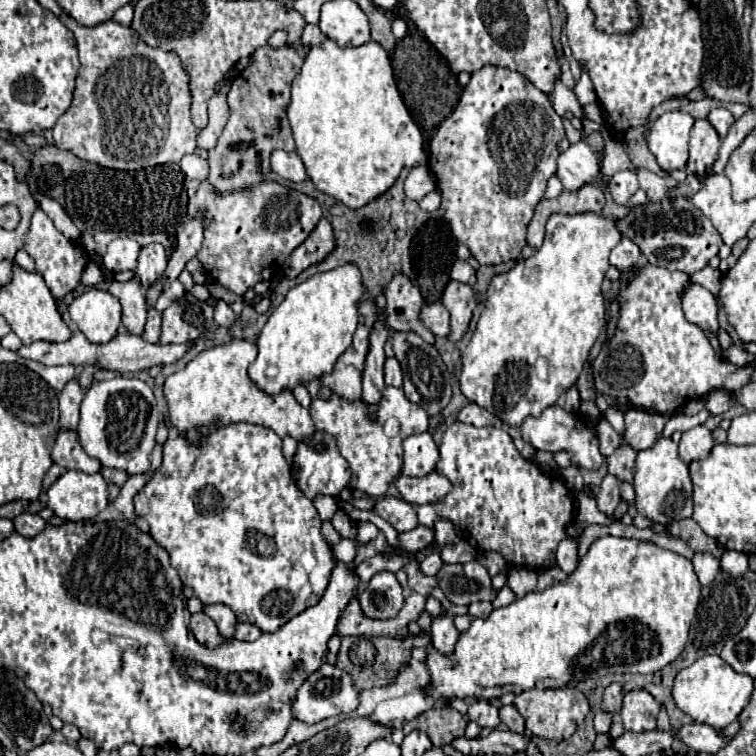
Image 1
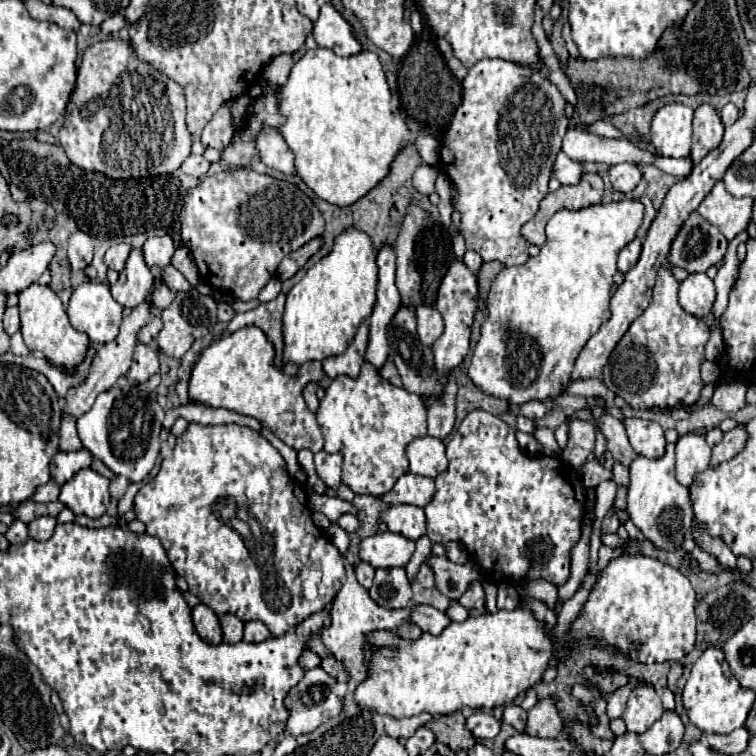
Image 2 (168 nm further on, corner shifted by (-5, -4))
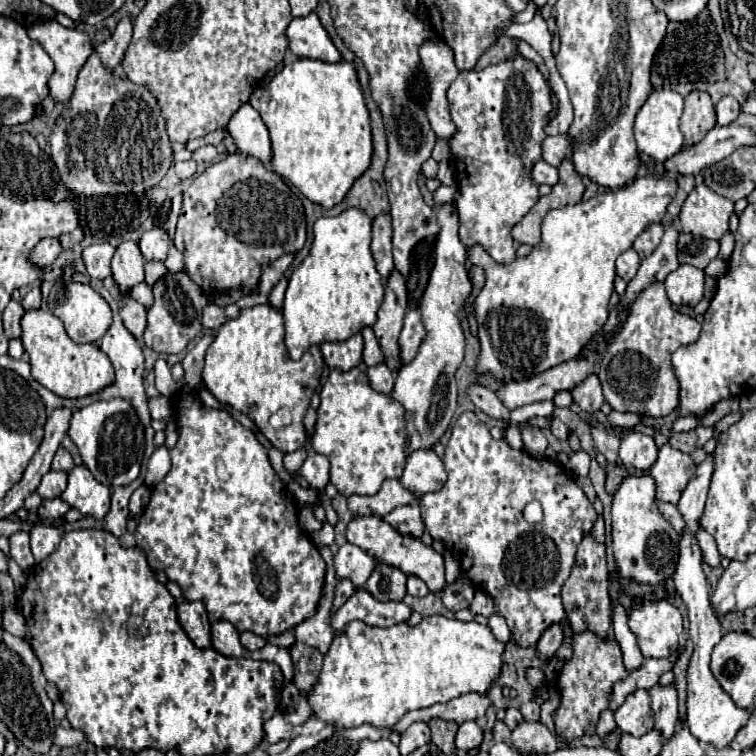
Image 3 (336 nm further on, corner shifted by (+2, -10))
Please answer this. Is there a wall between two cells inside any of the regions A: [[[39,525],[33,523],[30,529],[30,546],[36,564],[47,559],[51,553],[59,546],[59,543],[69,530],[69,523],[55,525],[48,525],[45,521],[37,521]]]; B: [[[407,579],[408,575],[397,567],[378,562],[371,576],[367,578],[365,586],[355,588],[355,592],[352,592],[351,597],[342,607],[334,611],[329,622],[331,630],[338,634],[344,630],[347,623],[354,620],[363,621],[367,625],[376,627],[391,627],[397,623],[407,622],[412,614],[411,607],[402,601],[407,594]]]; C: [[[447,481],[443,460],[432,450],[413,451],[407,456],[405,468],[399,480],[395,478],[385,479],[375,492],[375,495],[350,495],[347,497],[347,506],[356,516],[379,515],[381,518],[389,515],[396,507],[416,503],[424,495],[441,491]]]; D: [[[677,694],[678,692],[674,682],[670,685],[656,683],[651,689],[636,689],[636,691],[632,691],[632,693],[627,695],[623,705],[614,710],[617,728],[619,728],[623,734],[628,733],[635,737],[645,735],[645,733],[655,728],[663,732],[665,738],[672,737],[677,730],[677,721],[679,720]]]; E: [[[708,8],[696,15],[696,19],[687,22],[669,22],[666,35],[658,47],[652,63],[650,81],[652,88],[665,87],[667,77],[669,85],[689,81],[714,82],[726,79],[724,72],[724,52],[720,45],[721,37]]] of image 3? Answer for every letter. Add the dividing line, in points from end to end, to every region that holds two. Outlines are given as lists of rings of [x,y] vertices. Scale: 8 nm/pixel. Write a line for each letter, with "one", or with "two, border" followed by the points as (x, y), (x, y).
A: one
B: two, border (363, 588), (366, 588), (381, 601), (387, 599), (401, 600)
C: two, border (398, 481), (408, 490), (417, 500)
D: two, border (648, 690), (651, 709), (654, 727)
E: one

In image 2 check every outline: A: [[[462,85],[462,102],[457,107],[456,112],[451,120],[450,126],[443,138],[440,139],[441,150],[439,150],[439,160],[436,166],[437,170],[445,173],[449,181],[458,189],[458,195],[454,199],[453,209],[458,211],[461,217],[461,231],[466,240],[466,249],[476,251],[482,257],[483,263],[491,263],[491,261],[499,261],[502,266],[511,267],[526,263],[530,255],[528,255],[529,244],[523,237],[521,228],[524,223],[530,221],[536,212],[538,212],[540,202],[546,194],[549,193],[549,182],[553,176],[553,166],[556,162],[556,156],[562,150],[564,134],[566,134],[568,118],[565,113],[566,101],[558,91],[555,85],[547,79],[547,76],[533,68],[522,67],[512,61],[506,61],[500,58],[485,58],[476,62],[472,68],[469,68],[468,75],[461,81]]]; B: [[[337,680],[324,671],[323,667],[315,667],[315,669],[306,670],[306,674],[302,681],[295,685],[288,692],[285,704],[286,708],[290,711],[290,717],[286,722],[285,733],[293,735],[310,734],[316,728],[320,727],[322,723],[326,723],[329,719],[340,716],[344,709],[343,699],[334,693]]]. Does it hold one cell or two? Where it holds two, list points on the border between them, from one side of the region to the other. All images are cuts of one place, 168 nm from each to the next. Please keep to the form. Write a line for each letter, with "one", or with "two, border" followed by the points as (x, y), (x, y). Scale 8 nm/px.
A: one
B: one

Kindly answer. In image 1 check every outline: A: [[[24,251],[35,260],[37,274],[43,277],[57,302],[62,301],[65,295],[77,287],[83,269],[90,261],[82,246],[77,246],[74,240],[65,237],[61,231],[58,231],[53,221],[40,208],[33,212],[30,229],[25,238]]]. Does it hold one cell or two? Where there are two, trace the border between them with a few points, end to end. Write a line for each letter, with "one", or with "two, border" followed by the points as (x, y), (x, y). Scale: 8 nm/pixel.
A: one

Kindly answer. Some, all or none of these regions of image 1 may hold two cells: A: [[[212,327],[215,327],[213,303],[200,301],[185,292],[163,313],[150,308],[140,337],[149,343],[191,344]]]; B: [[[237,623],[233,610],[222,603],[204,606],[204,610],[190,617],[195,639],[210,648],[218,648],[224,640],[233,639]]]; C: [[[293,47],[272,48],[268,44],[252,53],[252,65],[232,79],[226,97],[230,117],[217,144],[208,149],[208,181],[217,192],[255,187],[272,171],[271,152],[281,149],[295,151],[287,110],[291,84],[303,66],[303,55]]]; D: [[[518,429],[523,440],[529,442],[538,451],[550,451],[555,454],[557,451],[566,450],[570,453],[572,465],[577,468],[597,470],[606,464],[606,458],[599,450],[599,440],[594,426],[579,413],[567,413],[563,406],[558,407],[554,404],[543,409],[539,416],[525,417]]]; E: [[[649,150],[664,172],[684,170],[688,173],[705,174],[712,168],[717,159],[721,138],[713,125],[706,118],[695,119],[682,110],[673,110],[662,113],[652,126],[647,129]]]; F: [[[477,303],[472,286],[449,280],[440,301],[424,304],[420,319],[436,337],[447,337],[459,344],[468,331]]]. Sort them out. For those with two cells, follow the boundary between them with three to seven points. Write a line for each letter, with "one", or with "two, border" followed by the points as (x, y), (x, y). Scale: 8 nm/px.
A: two, border (162, 313), (161, 327), (159, 341)
B: two, border (204, 609), (204, 612), (215, 623), (218, 632), (224, 639)
C: one
D: one
E: two, border (696, 119), (689, 132), (685, 170)
F: two, border (441, 300), (440, 302), (449, 314), (449, 331), (447, 336)

